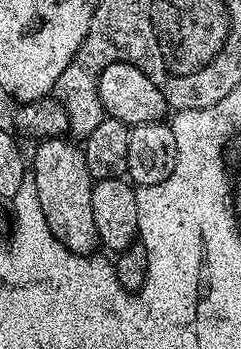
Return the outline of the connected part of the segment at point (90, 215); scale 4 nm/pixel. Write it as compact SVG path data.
M64 136L42 140L36 146L38 149L34 151L33 157L31 153L31 176L39 207L43 207L43 219L47 219L47 227L51 227L51 235L55 235L55 239L59 239L59 243L63 243L63 247L72 253L89 255L99 245L95 211L91 211L91 191L95 182L87 171L84 148L67 140Z

